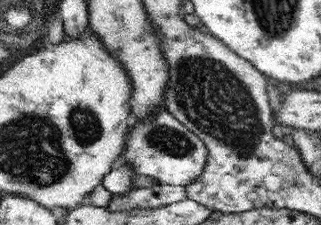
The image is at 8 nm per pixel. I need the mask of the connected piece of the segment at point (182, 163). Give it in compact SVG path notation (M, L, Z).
M163 108L154 117L146 118L146 121L132 123L127 132L124 153L118 163L130 163L136 174L150 176L158 184L186 188L202 177L208 160L209 149L202 139Z

